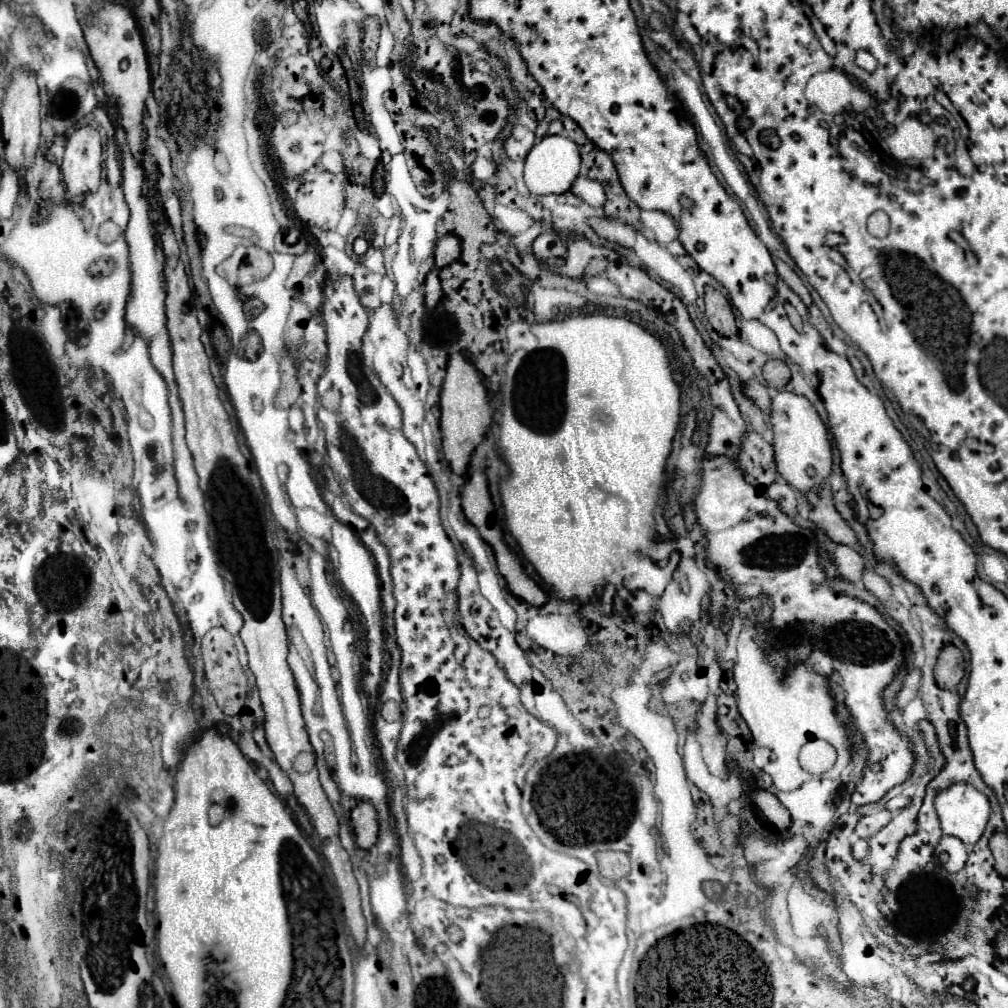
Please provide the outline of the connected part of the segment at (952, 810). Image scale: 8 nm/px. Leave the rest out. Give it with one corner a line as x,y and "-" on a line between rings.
953,784
939,792
935,808
943,834
955,836
965,844
975,844
989,820
989,800
969,784

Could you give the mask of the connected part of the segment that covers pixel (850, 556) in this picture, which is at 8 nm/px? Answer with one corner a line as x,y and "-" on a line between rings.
835,546
833,548
833,560
835,560
835,566
837,566
841,578
845,578
849,582
861,578
863,568
865,568
865,560
853,548
849,548
849,546

